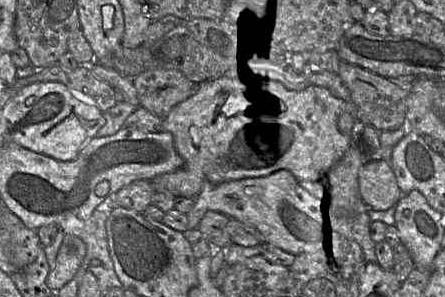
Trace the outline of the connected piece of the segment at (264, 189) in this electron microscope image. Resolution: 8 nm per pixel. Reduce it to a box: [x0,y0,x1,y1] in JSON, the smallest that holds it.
[187,164,331,256]

